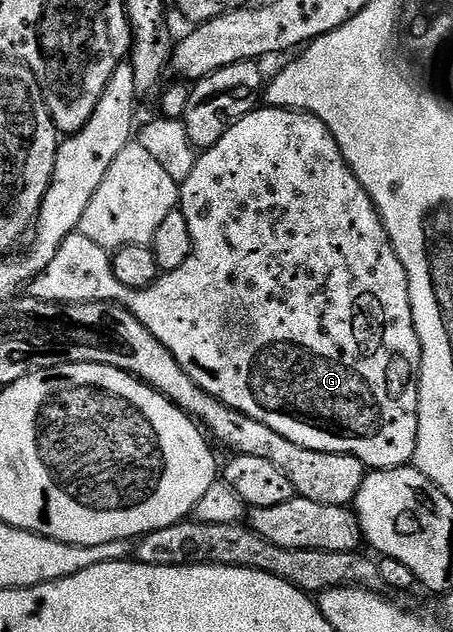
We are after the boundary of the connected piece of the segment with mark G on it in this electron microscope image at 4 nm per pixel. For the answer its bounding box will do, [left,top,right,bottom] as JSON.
[29,105,422,471]

